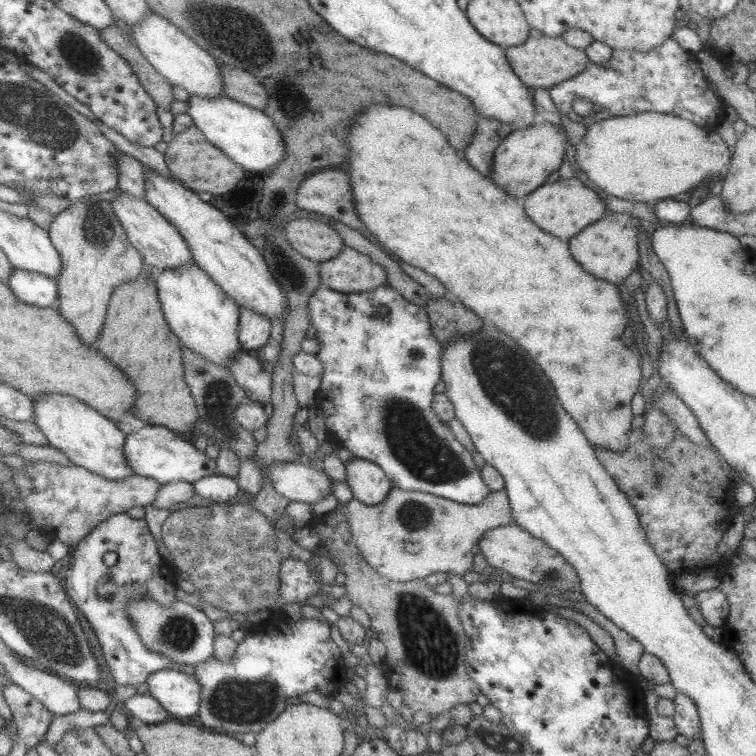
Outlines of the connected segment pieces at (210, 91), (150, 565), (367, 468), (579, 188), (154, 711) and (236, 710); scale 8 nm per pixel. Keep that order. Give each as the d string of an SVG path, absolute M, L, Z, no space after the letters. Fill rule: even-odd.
M153 12L147 13L130 30L130 37L149 64L173 86L179 86L189 95L213 98L222 95L219 62L197 46L172 22Z
M127 513L111 514L104 521L95 525L89 534L86 534L73 547L70 552L68 568L63 578L63 587L65 595L73 603L75 608L83 614L85 620L89 622L91 630L95 633L95 638L101 647L103 662L107 670L111 673L115 684L137 687L146 682L149 674L171 668L172 660L161 653L155 653L154 650L147 648L143 641L134 632L131 626L128 614L126 613L127 603L133 599L141 599L142 596L149 596L151 601L155 601L161 607L171 607L175 601L175 579L176 573L169 572L169 564L159 552L157 552L156 541L151 537L147 523L144 519L135 519L129 517ZM105 552L115 552L117 554L116 563L113 566L106 566L103 563L103 554Z
M351 458L344 464L345 480L353 498L366 505L380 503L392 489L391 481L373 462Z
M559 177L559 179L550 184L543 183L533 190L533 192L522 197L520 202L525 214L537 228L540 228L545 234L550 234L563 242L568 242L568 240L580 230L583 230L583 228L593 224L593 222L597 220L601 220L601 218L604 217L603 211L605 210L604 201L599 199L595 191L583 185L577 178L561 179Z
M137 694L127 698L119 707L134 723L157 724L168 720L167 711L151 695Z
M302 618L295 621L293 624L293 632L287 634L287 632L281 632L281 630L273 630L271 634L265 634L264 632L254 632L252 629L249 630L248 634L245 634L242 640L236 644L234 653L229 657L229 660L220 661L217 660L213 655L207 657L205 661L198 662L193 665L193 675L198 682L200 689L198 690L198 707L196 710L197 718L199 722L203 724L202 728L206 730L213 730L216 732L251 732L256 735L266 724L269 724L276 715L283 712L283 709L289 706L285 703L287 698L295 697L301 693L308 693L309 691L319 691L324 695L334 696L339 690L342 690L343 685L346 683L346 669L342 662L342 657L338 646L329 637L329 625L325 619L308 619Z

